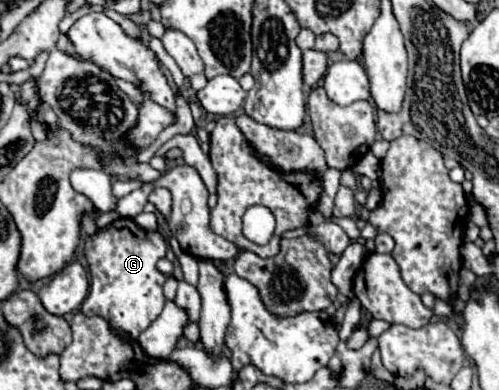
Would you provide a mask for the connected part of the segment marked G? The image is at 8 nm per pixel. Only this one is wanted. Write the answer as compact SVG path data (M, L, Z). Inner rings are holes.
M122 217L122 229L108 225L84 239L84 257L90 267L90 293L82 303L84 315L100 315L110 321L116 331L130 333L136 339L162 313L166 303L162 285L166 275L156 269L160 257L166 255L168 243L158 231L144 231L134 219Z

